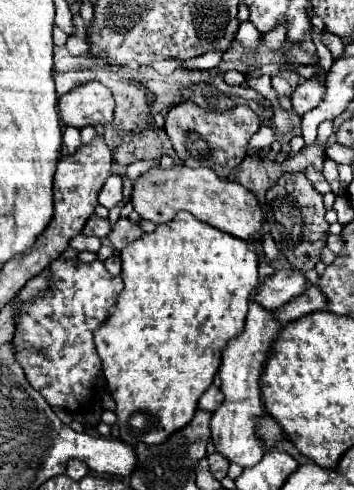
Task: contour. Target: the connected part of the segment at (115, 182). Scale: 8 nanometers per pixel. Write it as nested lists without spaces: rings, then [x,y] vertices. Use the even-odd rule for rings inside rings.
[[[109,176],[99,192],[99,204],[105,206],[107,210],[111,210],[121,200],[123,200],[123,182],[119,176]]]

